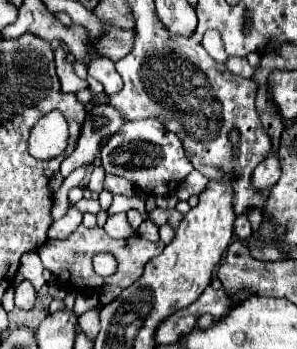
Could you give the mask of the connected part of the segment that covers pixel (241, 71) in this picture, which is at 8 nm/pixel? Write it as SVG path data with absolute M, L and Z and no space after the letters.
M227 57L225 65L235 75L243 75L243 77L251 77L253 75L253 67L247 63L245 57Z

